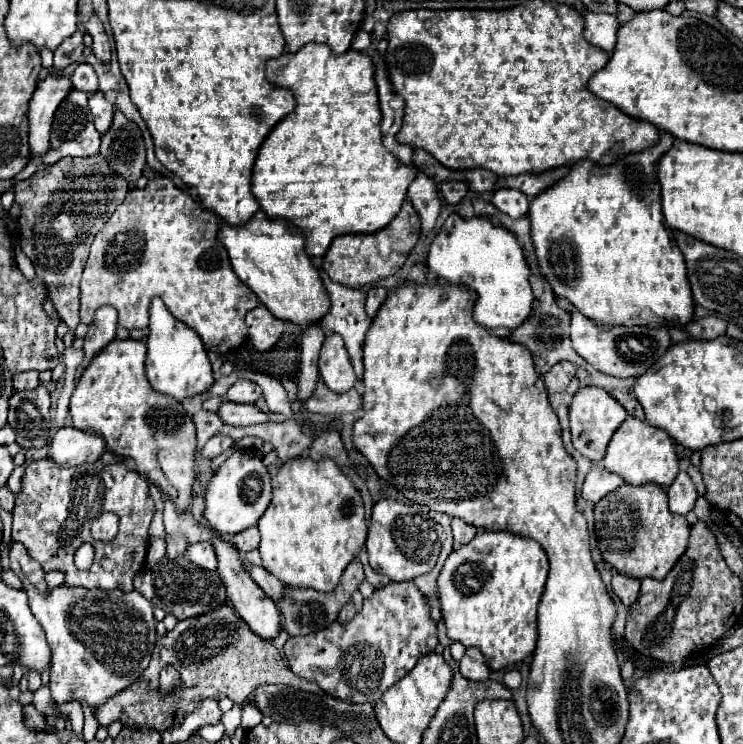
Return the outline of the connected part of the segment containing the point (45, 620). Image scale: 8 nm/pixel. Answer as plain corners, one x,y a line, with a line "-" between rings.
9,546
11,570
21,578
29,596
33,616
47,634
51,648
51,680
53,700
59,704
81,702
99,708
103,700
123,692
133,684
151,660
157,640
153,606
139,592
101,592
87,588
57,586
47,592
43,568
27,554
23,546

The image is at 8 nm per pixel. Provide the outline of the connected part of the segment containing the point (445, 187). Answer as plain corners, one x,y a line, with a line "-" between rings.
447,180
441,184
441,194
449,204
457,204
467,194
467,184
457,180

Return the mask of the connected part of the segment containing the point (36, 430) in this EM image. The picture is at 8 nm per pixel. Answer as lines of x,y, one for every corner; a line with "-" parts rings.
45,386
35,390
15,390
9,400
7,424
15,430
17,444
23,448
39,448
49,444
53,438
51,414
49,414
49,392

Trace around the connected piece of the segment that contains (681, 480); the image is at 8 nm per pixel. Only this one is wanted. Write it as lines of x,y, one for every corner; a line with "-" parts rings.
679,472
677,480
671,484
671,488
667,488
667,496
669,496
671,512
687,514
689,510
693,510
695,500
697,500
697,490
695,490
691,478
687,476
687,472

